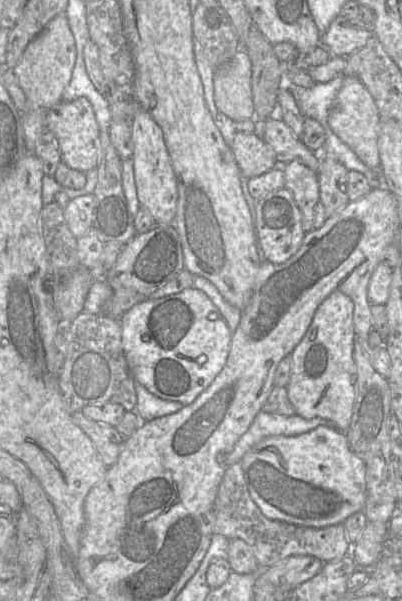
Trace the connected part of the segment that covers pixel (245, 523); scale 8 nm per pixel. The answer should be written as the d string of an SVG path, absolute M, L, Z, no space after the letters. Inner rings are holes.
M242 462L226 466L214 503L214 534L227 539L239 538L252 550L260 568L269 568L293 556L308 555L324 563L349 556L351 542L343 524L324 528L294 525L264 516L251 498L246 486Z

